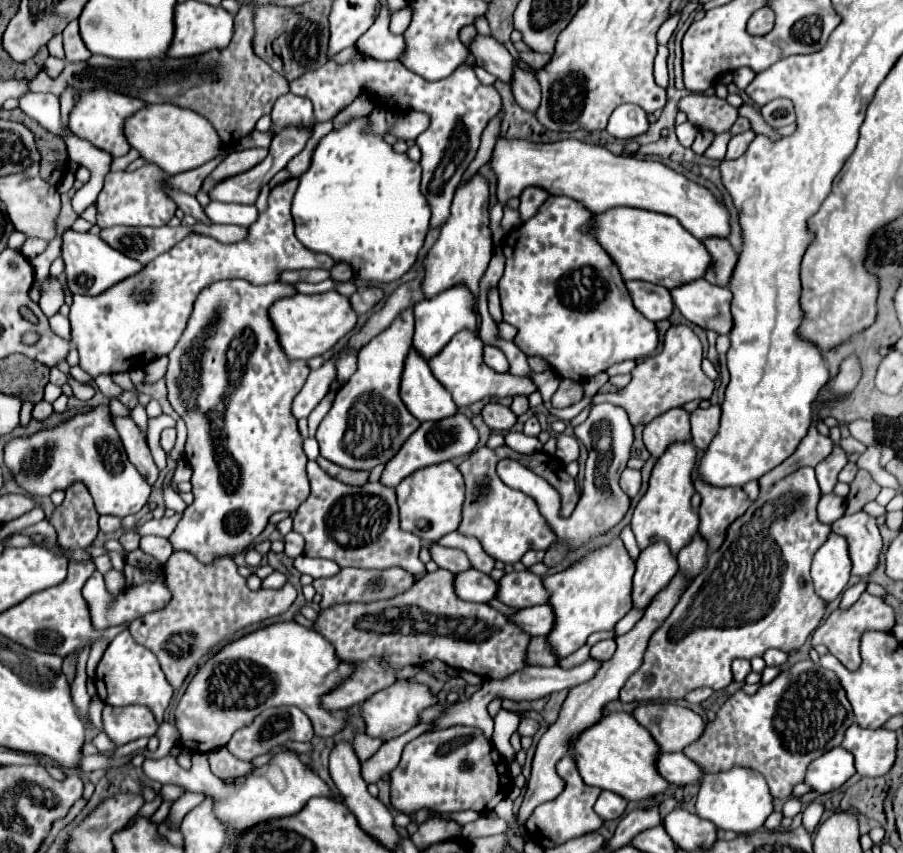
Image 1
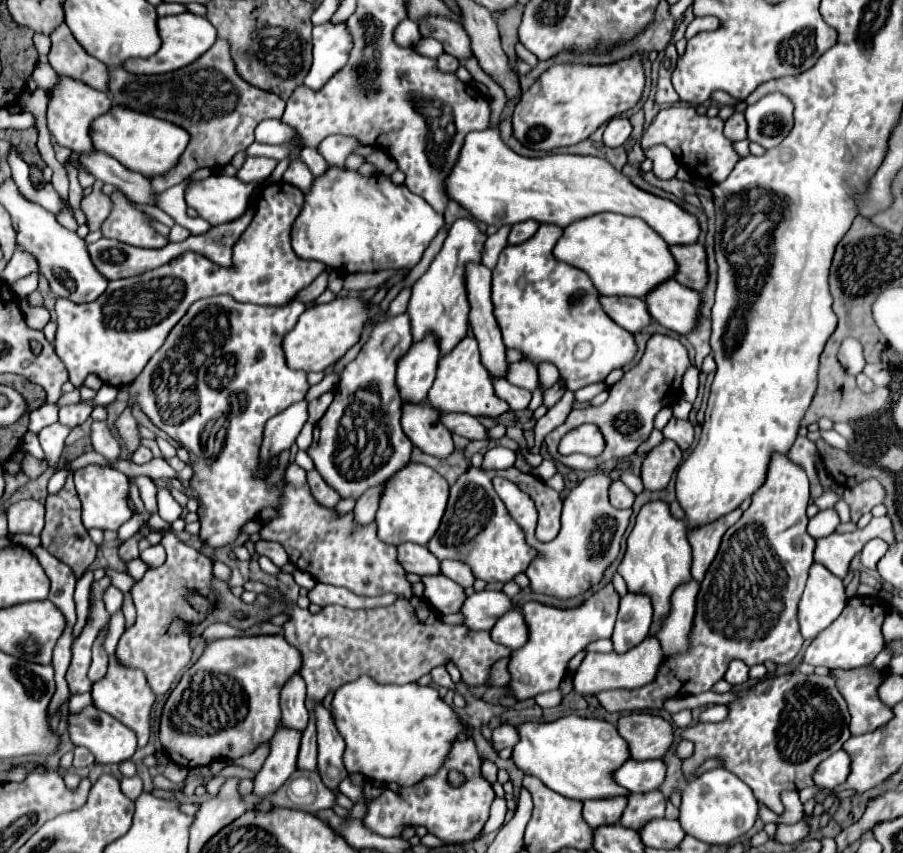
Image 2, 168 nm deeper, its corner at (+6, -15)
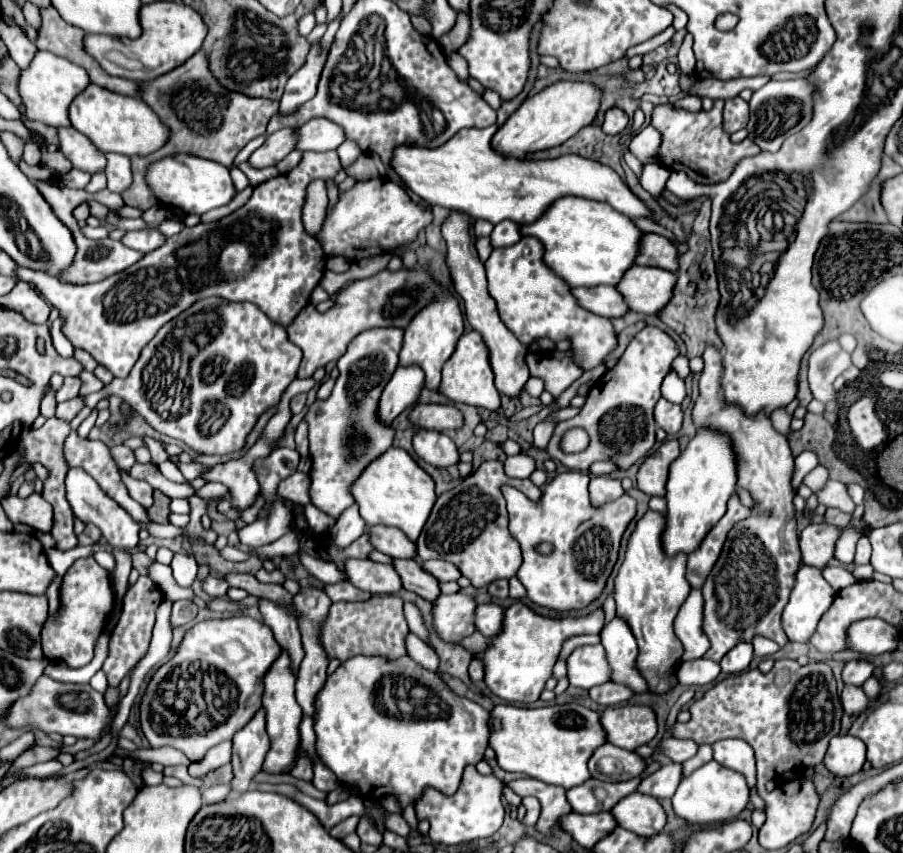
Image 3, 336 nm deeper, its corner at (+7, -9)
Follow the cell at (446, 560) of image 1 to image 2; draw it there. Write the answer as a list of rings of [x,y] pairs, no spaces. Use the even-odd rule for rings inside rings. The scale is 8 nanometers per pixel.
[[[401,543],[397,549],[399,563],[407,573],[415,575],[437,575],[439,573],[439,559],[427,551],[427,547],[417,543]]]

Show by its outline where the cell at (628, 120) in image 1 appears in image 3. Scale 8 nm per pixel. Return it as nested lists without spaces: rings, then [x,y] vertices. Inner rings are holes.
[[[612,107],[612,109],[608,109],[606,115],[604,115],[602,131],[604,131],[606,135],[618,135],[618,133],[622,133],[622,131],[626,129],[628,123],[630,123],[628,115],[626,115],[620,107]]]

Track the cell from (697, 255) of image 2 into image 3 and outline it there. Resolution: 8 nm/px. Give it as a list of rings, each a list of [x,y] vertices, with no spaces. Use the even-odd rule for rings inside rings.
[[[644,233],[642,253],[640,253],[638,261],[636,261],[638,265],[660,267],[660,269],[676,273],[678,271],[678,259],[680,259],[680,251],[674,247],[672,241],[668,241],[662,235]]]

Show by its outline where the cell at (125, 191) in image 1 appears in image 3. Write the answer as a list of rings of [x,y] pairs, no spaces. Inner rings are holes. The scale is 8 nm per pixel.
[[[158,229],[128,231],[128,233],[122,237],[122,243],[124,243],[126,247],[132,247],[132,249],[142,251],[142,253],[150,253],[150,251],[158,249],[164,241],[166,241],[166,237],[164,237]]]

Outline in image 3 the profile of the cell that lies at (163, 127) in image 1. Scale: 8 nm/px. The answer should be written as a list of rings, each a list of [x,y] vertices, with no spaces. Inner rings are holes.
[[[94,83],[90,85],[90,89],[86,89],[86,93],[80,93],[74,99],[74,105],[70,105],[70,119],[72,127],[94,141],[94,145],[98,145],[98,149],[102,149],[104,153],[144,157],[164,147],[170,139],[170,127],[162,125],[156,113],[146,103],[142,103],[140,97],[118,95]]]

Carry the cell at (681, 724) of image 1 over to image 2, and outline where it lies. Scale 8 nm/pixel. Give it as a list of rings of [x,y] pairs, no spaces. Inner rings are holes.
[[[631,713],[617,721],[619,735],[627,741],[633,759],[661,759],[673,745],[673,729],[659,715]]]

